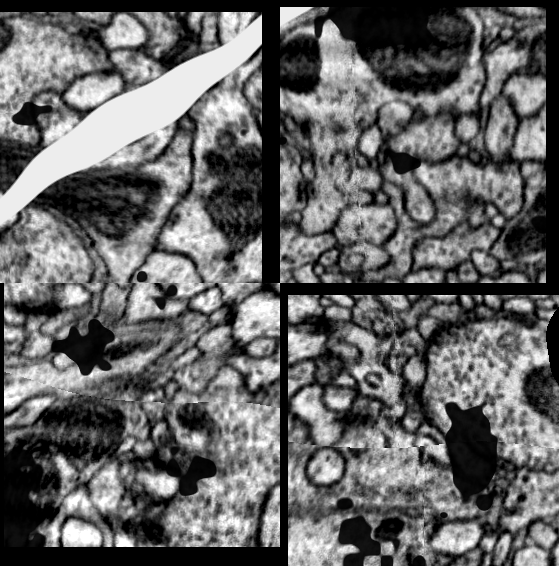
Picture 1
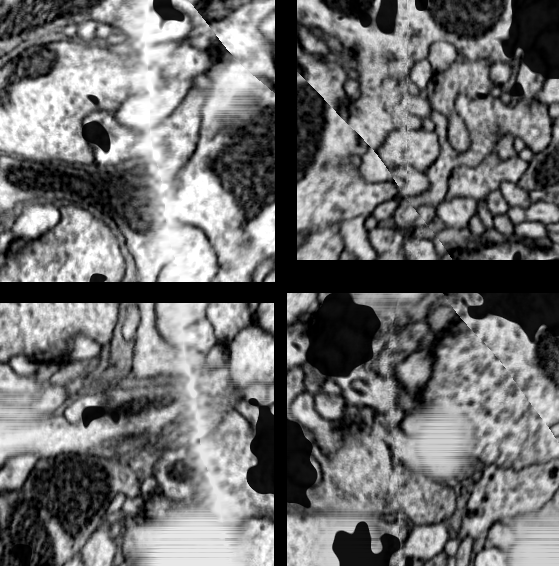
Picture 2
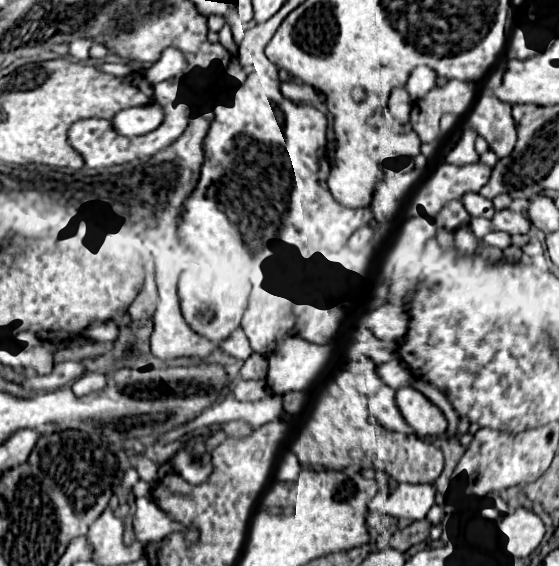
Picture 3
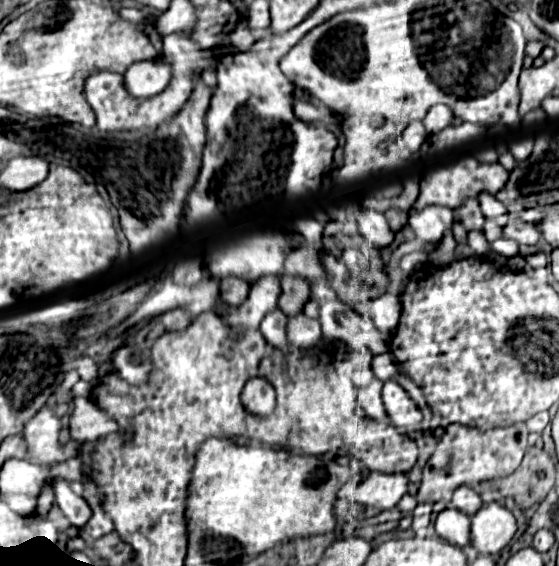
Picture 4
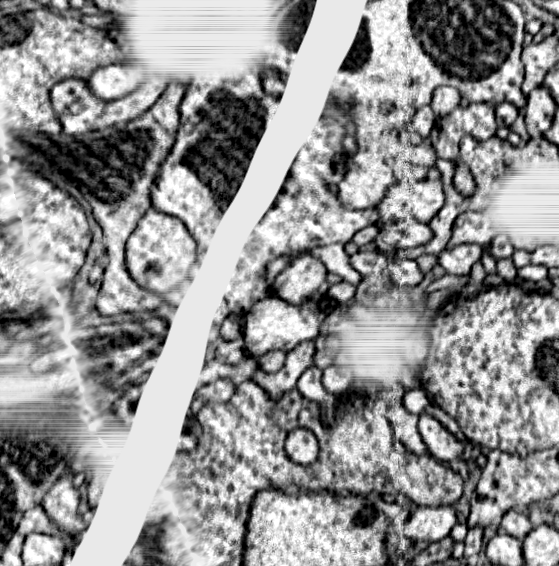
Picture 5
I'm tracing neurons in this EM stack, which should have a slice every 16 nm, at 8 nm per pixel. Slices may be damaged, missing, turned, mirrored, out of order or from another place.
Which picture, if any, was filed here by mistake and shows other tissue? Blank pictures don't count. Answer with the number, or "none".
none

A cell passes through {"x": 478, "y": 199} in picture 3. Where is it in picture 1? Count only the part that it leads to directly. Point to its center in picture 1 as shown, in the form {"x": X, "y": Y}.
{"x": 487, "y": 266}

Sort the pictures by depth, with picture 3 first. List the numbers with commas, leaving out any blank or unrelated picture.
3, 4, 5, 2, 1

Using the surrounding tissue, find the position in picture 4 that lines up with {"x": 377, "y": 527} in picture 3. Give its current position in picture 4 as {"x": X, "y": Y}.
{"x": 344, "y": 514}

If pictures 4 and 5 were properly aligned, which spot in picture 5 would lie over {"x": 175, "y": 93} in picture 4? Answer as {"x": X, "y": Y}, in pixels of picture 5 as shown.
{"x": 147, "y": 90}

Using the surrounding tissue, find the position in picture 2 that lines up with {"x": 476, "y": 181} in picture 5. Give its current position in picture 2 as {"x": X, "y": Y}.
{"x": 468, "y": 136}

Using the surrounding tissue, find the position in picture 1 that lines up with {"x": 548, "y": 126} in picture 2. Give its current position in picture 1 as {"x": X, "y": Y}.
{"x": 520, "y": 188}

